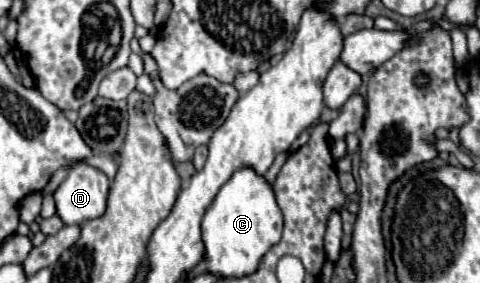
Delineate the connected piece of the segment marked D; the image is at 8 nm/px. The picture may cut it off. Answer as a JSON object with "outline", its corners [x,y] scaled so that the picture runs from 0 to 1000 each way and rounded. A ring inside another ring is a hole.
{"outline":[[[158,572],[113,678],[117,756],[133,792],[171,792],[171,777],[208,770],[221,742],[225,671],[229,636],[213,601]]]}

